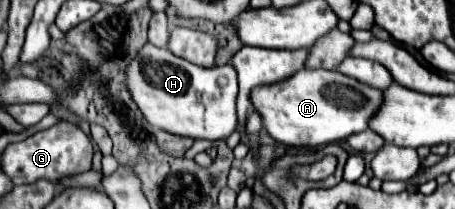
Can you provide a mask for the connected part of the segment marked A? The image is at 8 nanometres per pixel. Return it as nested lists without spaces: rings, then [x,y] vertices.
[[[303,69],[287,79],[287,83],[255,87],[255,91],[251,91],[253,109],[261,115],[267,133],[275,141],[291,147],[327,145],[365,131],[381,101],[383,91],[363,85],[339,71],[327,69]]]

